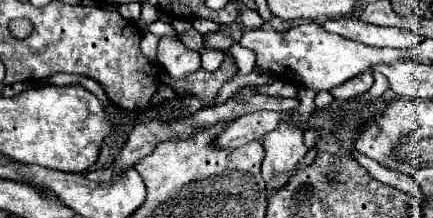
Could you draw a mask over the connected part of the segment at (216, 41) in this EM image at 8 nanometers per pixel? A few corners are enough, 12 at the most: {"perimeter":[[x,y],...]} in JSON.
{"perimeter":[[222,33],[204,35],[204,47],[228,51],[232,37]]}

